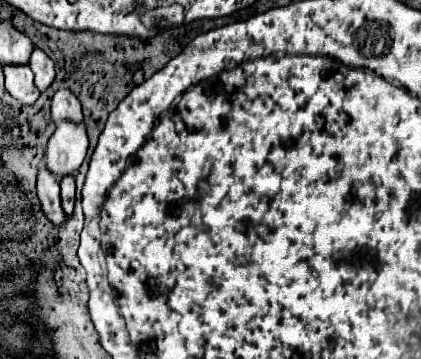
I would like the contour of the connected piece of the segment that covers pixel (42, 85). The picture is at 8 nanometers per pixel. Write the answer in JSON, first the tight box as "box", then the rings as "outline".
{"box":[30,47,54,91],"outline":[[[34,47],[32,55],[30,55],[30,67],[36,75],[36,87],[40,91],[46,91],[50,87],[50,83],[54,81],[54,63],[52,63],[52,59],[44,51]]]}

